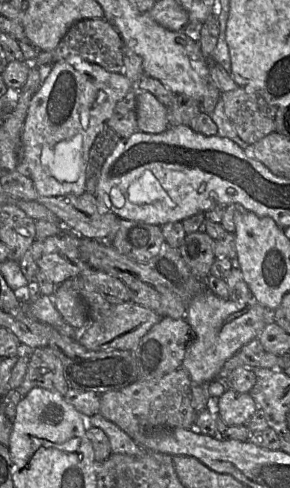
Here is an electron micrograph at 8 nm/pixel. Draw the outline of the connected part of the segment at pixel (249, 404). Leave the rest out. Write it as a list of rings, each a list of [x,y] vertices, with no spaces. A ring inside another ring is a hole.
[[[229,388],[216,399],[216,405],[218,416],[227,426],[247,426],[247,422],[258,409],[249,393],[241,393]]]

